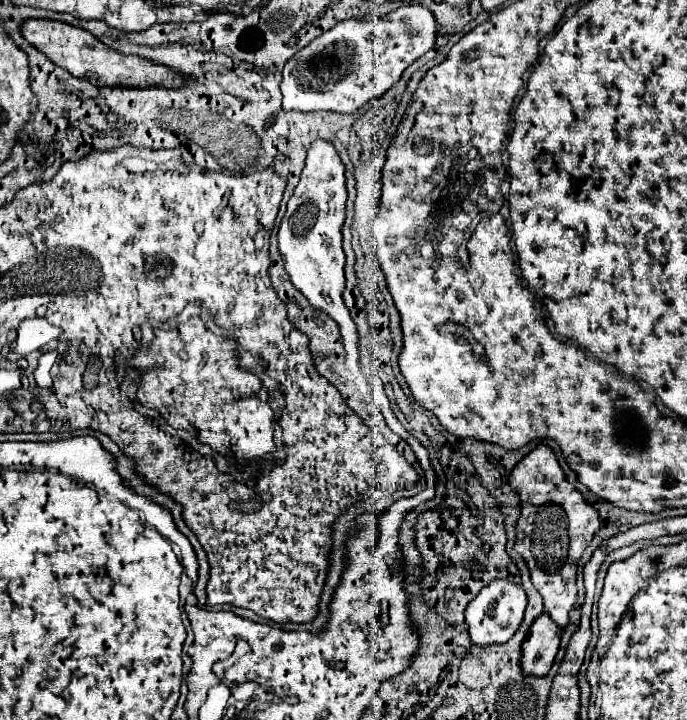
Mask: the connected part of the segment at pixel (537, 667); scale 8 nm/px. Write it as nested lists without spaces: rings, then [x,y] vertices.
[[[542,613],[532,623],[528,637],[522,643],[522,657],[520,657],[522,673],[544,677],[554,663],[558,645],[560,645],[560,627],[548,615]]]

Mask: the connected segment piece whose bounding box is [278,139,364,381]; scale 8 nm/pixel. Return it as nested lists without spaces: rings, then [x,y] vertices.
[[[316,139],[308,151],[306,157],[306,167],[300,175],[300,183],[294,189],[294,195],[288,201],[286,207],[286,215],[280,223],[280,231],[278,231],[278,251],[284,257],[284,271],[288,271],[288,277],[292,281],[292,285],[308,299],[308,303],[318,309],[324,311],[330,319],[334,319],[338,323],[340,335],[342,335],[342,343],[344,343],[344,351],[346,351],[346,363],[356,367],[356,381],[364,381],[364,375],[360,371],[360,363],[358,363],[358,333],[356,333],[356,323],[350,317],[350,311],[346,309],[344,301],[342,301],[342,291],[344,291],[344,261],[346,255],[342,251],[342,233],[340,227],[344,223],[344,205],[346,205],[346,181],[344,181],[344,165],[334,149],[332,143],[324,141],[324,139]]]

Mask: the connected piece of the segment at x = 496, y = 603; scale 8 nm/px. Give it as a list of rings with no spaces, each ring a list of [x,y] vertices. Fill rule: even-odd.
[[[502,579],[492,581],[466,607],[466,625],[468,625],[468,633],[470,633],[472,643],[488,647],[488,645],[502,645],[502,643],[510,641],[522,623],[526,603],[528,601],[526,601],[526,593],[524,593],[522,585],[502,581]]]

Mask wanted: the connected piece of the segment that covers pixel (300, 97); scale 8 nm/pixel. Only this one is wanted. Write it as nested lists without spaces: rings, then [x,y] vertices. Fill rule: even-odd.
[[[422,5],[400,7],[384,17],[376,19],[348,19],[338,23],[334,29],[316,37],[308,47],[298,51],[282,71],[282,109],[284,111],[336,111],[336,113],[356,113],[368,101],[384,95],[408,65],[434,47],[436,39],[436,19]]]

